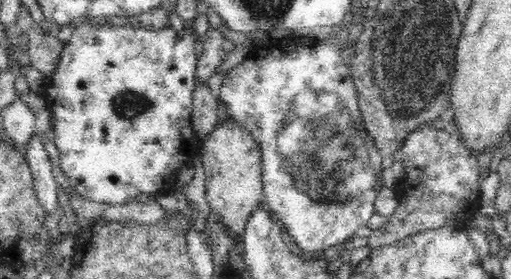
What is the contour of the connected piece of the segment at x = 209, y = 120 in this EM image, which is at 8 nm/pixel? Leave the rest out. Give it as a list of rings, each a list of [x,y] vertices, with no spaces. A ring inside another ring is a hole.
[[[206,85],[195,87],[191,114],[195,134],[202,139],[211,135],[212,131],[219,125],[218,114],[220,114],[220,106],[216,93]]]

